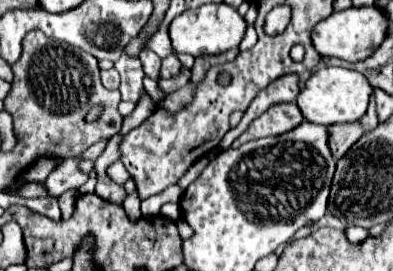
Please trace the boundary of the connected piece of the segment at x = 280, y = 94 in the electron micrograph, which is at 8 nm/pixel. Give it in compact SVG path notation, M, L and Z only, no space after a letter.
M287 74L287 76L281 76L281 78L273 80L273 82L271 82L263 92L259 92L257 98L251 102L251 106L249 106L247 114L241 118L239 126L233 128L233 130L229 130L229 132L225 134L225 138L221 140L219 148L227 150L227 148L233 144L233 140L235 140L239 134L243 134L243 132L247 130L247 126L249 126L257 116L261 116L269 106L279 103L295 102L297 96L299 96L299 76L297 76L297 74Z

